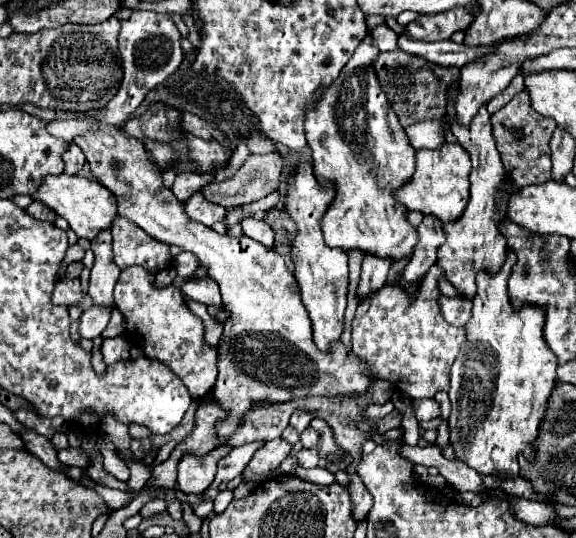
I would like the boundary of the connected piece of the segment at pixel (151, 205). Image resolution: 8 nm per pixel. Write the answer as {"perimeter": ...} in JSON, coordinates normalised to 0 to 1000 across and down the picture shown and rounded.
{"perimeter":[[[165,229],[155,247],[137,251],[134,258],[127,258],[127,266],[141,273],[151,303],[158,307],[158,322],[165,325],[165,333],[200,362],[203,400],[227,407],[255,437],[262,437],[266,444],[273,444],[280,452],[304,455],[318,467],[339,470],[345,481],[345,493],[363,500],[363,515],[373,519],[384,537],[384,552],[387,552],[391,571],[401,578],[401,593],[391,600],[391,615],[387,615],[387,626],[380,638],[380,675],[377,675],[380,701],[370,719],[370,730],[377,730],[377,738],[384,738],[384,745],[398,745],[398,760],[394,760],[398,779],[384,783],[384,790],[377,790],[380,812],[398,812],[411,797],[422,768],[439,760],[450,745],[460,745],[460,742],[470,749],[491,749],[491,745],[505,745],[516,738],[536,738],[536,734],[613,738],[613,734],[637,730],[637,723],[644,719],[651,701],[648,701],[641,678],[630,667],[623,667],[613,656],[613,649],[606,649],[599,638],[571,641],[568,652],[550,649],[543,623],[540,623],[540,597],[536,597],[530,571],[523,563],[523,552],[519,552],[516,522],[512,522],[509,507],[495,496],[495,485],[481,467],[460,463],[457,455],[450,455],[446,448],[439,448],[425,437],[418,437],[418,441],[380,437],[370,426],[363,426],[342,411],[332,414],[318,392],[318,377],[300,366],[297,351],[283,348],[283,333],[273,322],[273,314],[266,314],[266,307],[259,307],[259,299],[252,299],[248,270],[234,255],[220,255],[214,247],[214,240],[203,240],[203,236],[182,232],[182,229]]]}

